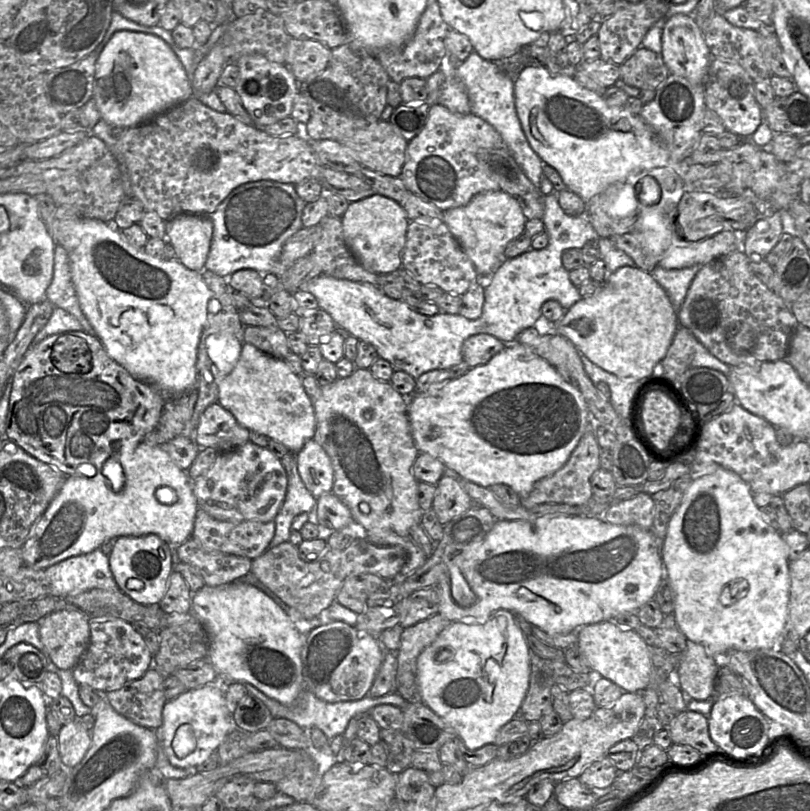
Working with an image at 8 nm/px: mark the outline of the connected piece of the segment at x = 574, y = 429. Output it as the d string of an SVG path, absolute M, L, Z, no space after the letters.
M518 342L506 344L504 349L489 362L471 368L460 378L434 383L422 393L414 392L408 398L408 417L414 443L420 453L426 453L438 459L445 465L446 469L455 471L462 478L474 484L485 488L503 484L511 487L519 495L527 495L538 481L550 476L565 465L592 420L579 388L566 382L555 367L538 356L529 347Z

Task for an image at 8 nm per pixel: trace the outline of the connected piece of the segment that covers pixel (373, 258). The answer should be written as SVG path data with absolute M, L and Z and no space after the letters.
M375 193L349 204L342 217L344 241L354 258L367 271L378 275L397 273L402 268L409 222L398 202Z

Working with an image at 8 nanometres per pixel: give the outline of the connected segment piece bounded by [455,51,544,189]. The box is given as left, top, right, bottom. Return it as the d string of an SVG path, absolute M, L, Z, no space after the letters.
M472 52L455 69L455 75L462 81L470 103L471 114L490 124L501 136L506 149L532 184L539 189L544 163L531 148L521 128L514 104L514 80L510 79L491 62Z

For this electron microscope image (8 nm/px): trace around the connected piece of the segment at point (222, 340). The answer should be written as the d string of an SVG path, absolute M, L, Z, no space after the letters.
M214 333L206 338L205 346L210 360L220 373L221 381L237 363L241 353L242 339L234 338L227 333Z

